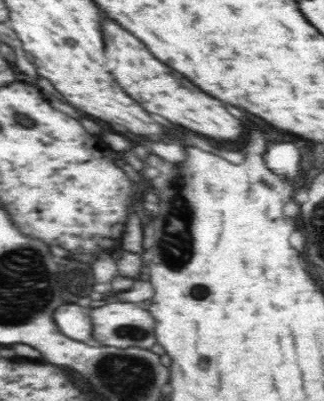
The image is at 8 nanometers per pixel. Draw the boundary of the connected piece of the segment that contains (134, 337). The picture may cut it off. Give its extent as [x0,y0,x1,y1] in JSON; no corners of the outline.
[91,302,157,348]

